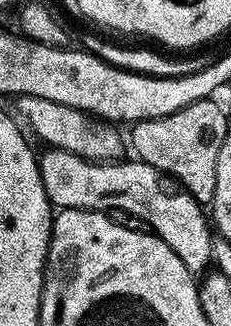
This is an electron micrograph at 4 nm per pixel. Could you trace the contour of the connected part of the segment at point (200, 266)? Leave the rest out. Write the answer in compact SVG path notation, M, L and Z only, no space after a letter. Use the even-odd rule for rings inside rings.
M50 147L42 151L44 153L40 152L37 157L39 174L47 198L56 210L93 209L140 217L150 232L177 251L177 259L181 259L193 275L202 275L212 268L213 225L204 206L186 191L170 193L159 182L161 174L152 165L138 159L90 161L64 149Z

